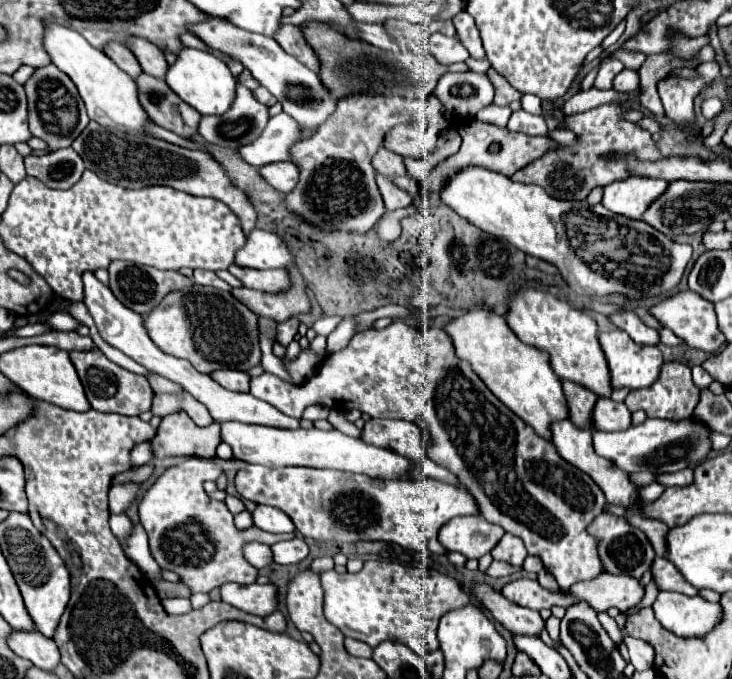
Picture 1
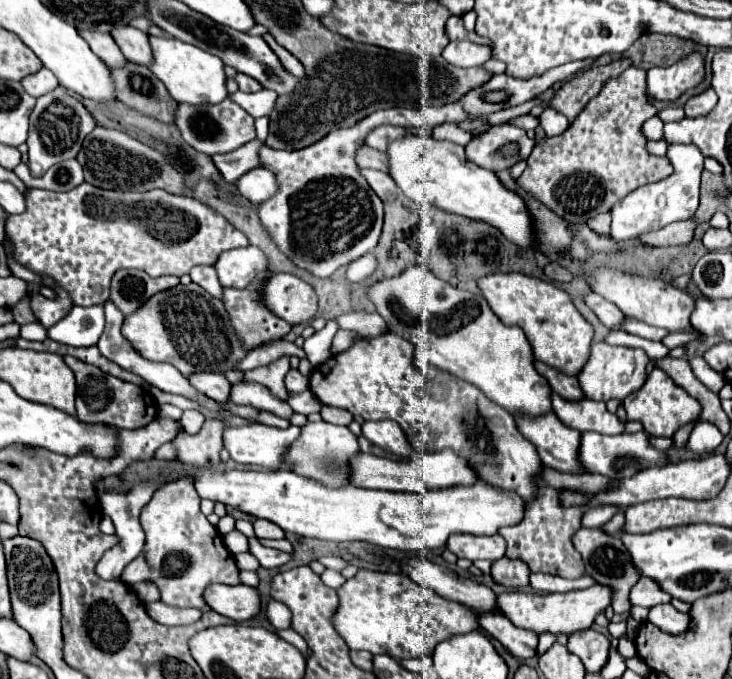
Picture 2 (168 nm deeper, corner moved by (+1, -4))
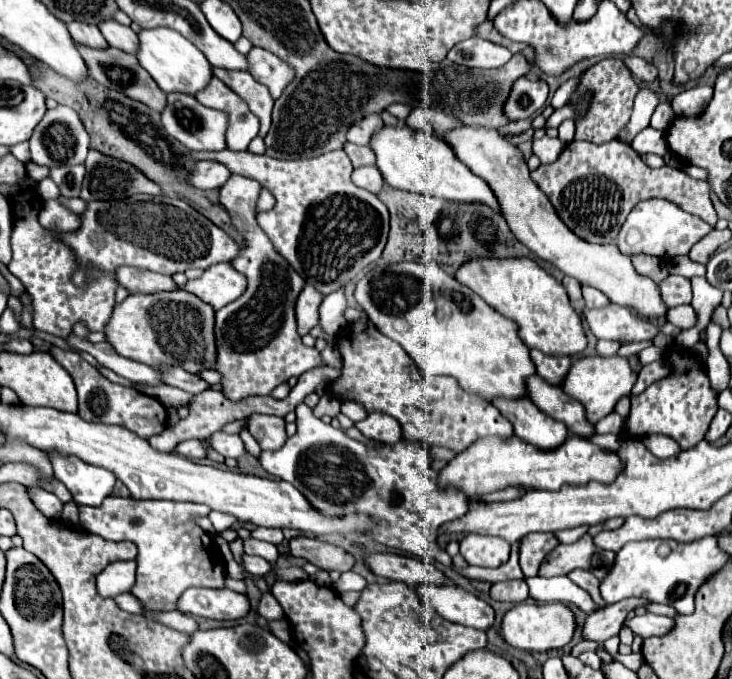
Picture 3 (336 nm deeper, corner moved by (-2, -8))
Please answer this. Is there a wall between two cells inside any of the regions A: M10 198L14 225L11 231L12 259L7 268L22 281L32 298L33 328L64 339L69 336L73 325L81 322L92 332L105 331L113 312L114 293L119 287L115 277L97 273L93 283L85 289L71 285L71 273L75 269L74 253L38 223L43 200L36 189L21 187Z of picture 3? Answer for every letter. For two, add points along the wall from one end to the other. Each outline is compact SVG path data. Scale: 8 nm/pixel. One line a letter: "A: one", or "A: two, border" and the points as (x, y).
A: one

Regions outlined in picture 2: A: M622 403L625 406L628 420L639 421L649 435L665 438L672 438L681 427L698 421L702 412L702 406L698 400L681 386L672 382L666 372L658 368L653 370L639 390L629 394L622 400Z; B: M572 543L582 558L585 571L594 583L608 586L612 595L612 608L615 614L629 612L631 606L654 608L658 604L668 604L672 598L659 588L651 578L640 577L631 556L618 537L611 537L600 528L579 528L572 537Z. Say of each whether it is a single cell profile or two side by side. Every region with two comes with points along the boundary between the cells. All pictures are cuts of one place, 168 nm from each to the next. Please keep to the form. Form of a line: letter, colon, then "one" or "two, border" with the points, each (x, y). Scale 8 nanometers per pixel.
A: one
B: two, border (640, 577), (630, 588), (627, 596), (628, 601), (632, 605)

